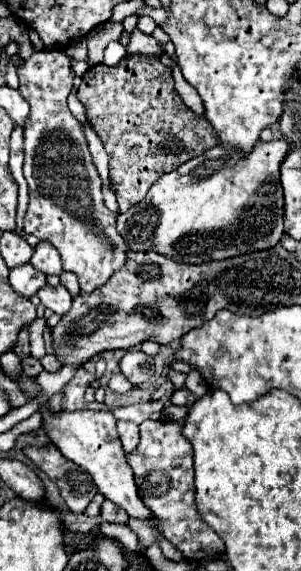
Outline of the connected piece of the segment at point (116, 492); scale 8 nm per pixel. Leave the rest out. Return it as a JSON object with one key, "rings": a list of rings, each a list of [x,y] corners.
{"rings":[[[42,402],[38,412],[42,414],[42,428],[48,434],[50,442],[62,452],[62,456],[66,456],[68,460],[72,460],[74,464],[78,464],[92,476],[92,480],[98,486],[98,492],[104,498],[122,506],[130,518],[148,520],[152,524],[152,528],[160,526],[156,516],[144,506],[144,502],[138,496],[132,468],[126,462],[126,454],[124,454],[124,448],[122,448],[118,432],[116,432],[116,418],[112,416],[112,412],[96,412],[96,410],[52,412],[48,402]]]}

